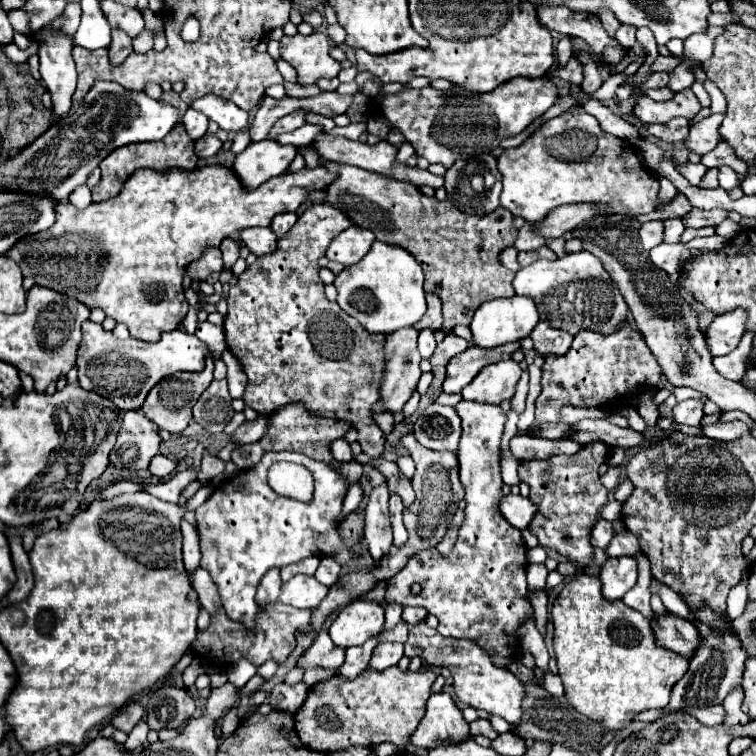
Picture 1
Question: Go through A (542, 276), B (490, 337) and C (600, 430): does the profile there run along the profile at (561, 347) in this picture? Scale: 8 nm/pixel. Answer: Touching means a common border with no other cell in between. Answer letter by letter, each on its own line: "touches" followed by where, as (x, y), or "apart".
A: touches (556, 328)
B: touches (533, 328)
C: apart

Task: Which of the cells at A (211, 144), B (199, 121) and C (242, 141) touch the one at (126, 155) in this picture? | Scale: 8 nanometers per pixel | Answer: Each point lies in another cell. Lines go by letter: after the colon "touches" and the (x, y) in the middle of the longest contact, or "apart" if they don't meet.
A: touches (194, 150)
B: touches (186, 132)
C: apart

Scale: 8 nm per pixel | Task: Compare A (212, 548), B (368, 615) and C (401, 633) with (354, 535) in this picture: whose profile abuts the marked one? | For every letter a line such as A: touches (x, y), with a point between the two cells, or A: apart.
A: touches (343, 539)
B: apart
C: apart

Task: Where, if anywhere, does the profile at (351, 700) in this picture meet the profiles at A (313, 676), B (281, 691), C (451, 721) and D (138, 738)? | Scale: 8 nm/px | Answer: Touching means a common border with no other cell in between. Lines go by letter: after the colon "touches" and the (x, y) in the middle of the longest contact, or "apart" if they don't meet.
A: touches (323, 680)
B: touches (303, 702)
C: touches (421, 719)
D: apart

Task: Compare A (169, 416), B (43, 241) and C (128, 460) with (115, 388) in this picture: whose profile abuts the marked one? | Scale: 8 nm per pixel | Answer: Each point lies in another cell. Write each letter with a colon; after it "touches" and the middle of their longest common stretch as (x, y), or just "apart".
A: touches (173, 375)
B: touches (155, 341)
C: touches (131, 410)

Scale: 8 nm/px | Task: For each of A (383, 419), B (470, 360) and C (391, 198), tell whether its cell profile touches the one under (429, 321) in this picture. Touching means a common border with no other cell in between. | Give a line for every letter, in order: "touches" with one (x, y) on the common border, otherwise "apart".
A: apart
B: apart
C: touches (441, 306)

